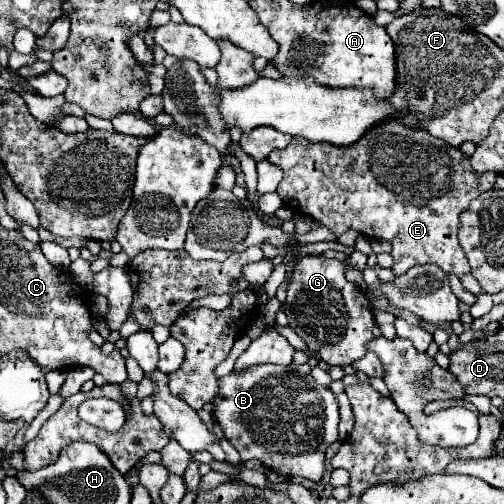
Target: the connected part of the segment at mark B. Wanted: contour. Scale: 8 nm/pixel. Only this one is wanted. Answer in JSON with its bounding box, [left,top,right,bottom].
[211,364,339,478]

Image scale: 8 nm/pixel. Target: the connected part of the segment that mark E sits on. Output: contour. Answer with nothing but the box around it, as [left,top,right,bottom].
[269,120,495,276]

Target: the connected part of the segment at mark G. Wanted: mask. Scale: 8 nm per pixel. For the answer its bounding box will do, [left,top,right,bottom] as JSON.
[285,256,373,368]

